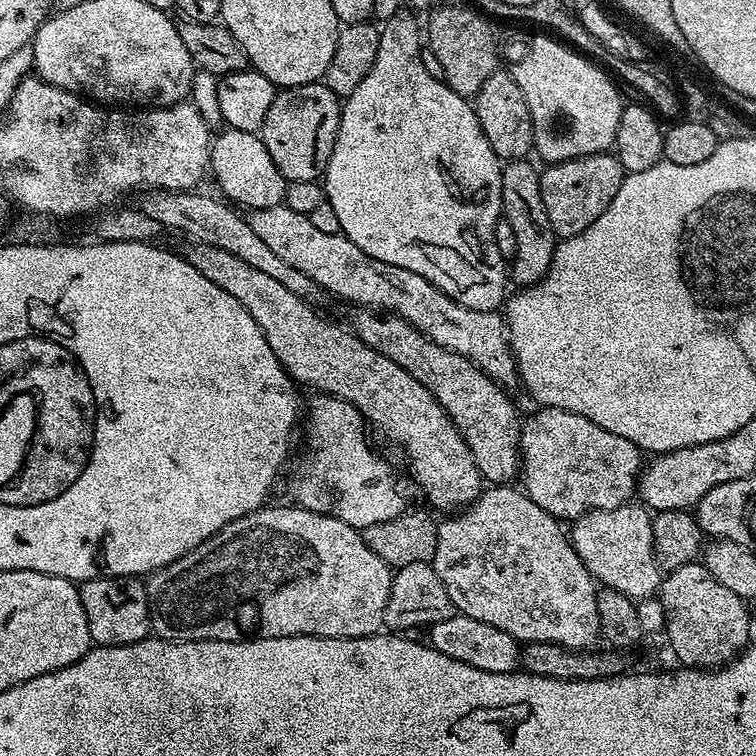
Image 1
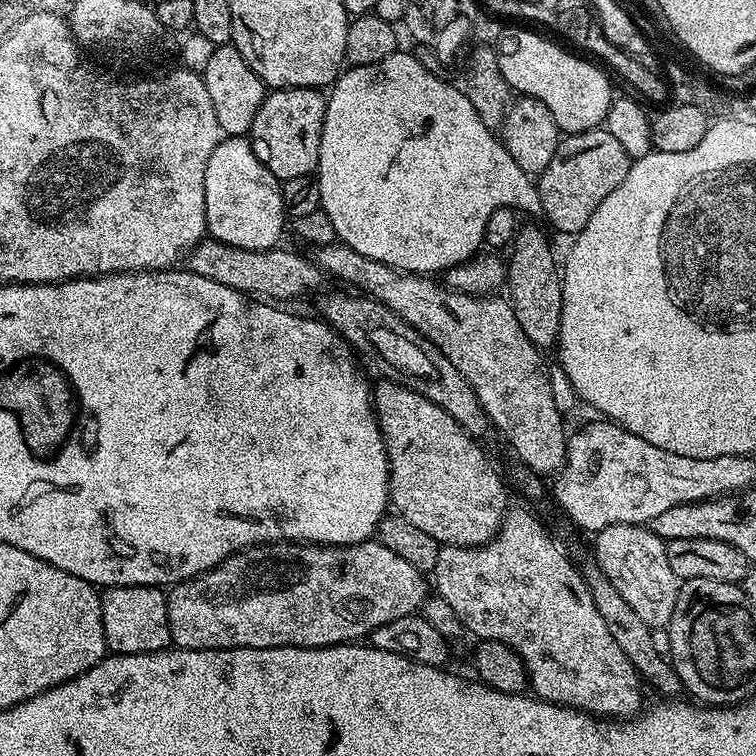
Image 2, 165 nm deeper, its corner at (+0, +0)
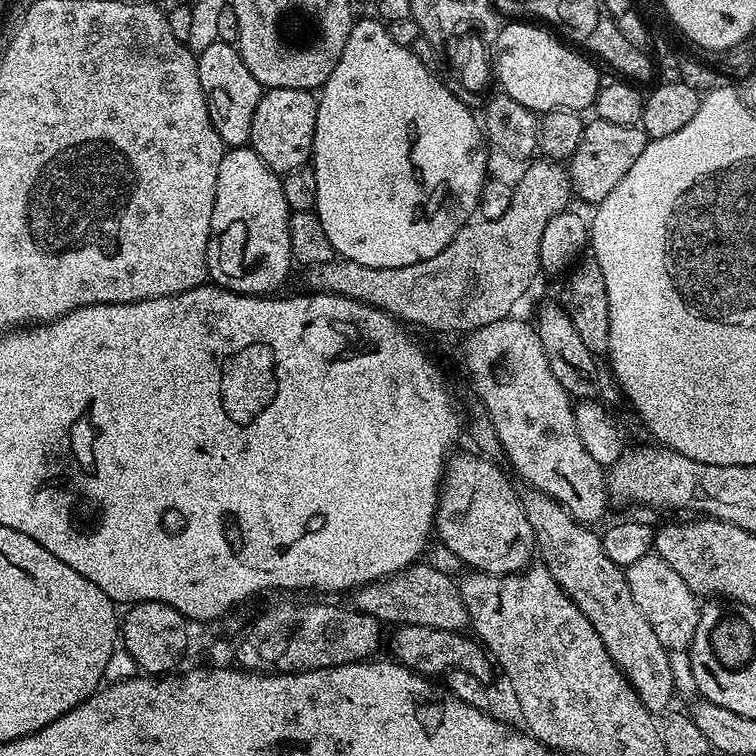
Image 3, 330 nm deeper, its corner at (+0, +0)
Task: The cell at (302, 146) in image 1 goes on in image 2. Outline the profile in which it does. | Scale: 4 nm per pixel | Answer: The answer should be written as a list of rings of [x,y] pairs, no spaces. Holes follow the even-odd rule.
[[[277,88],[265,95],[262,106],[258,106],[258,114],[254,114],[250,139],[254,154],[258,154],[258,162],[262,162],[262,166],[266,166],[266,170],[270,170],[270,174],[274,174],[277,180],[283,182],[315,173],[327,105],[325,93],[319,88]]]

